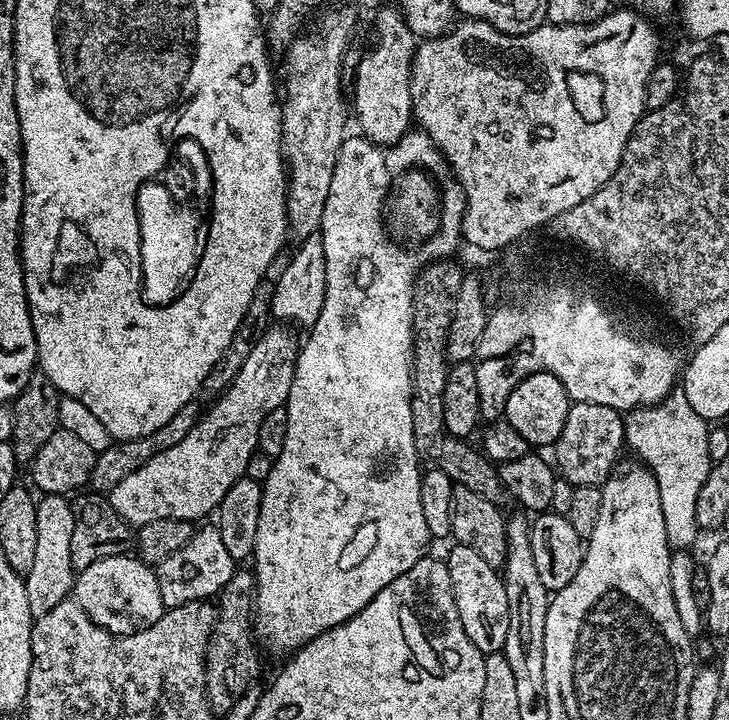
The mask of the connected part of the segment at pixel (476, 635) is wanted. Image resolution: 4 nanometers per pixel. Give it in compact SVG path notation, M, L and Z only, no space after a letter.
M456 544L446 555L446 563L450 570L450 582L454 602L458 606L458 618L462 618L462 626L466 630L466 638L478 646L485 654L503 652L506 642L506 630L510 630L510 606L506 602L504 577L482 554L474 554L470 546Z

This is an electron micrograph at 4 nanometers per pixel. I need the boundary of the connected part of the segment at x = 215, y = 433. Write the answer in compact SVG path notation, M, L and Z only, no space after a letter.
M276 327L280 328L265 328L246 362L235 369L232 385L220 397L215 397L216 405L197 419L178 446L154 454L146 466L134 470L134 474L122 478L122 482L112 488L110 499L122 519L133 526L158 522L158 518L200 522L207 512L215 513L219 509L226 490L245 475L247 463L258 452L262 418L266 418L270 410L288 403L301 341L296 340L291 327Z

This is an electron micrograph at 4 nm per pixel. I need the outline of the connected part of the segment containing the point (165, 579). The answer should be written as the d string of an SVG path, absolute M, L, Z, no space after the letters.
M197 527L186 542L186 546L182 546L182 550L174 550L174 554L170 554L163 562L155 565L158 590L162 594L165 609L177 608L186 602L211 601L219 597L220 591L226 586L226 582L230 582L237 567L237 561L232 559L230 550L226 550L222 542L219 527Z

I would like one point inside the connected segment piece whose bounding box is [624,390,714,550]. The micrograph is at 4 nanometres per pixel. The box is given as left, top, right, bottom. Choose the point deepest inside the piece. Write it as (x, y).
(669, 438)

